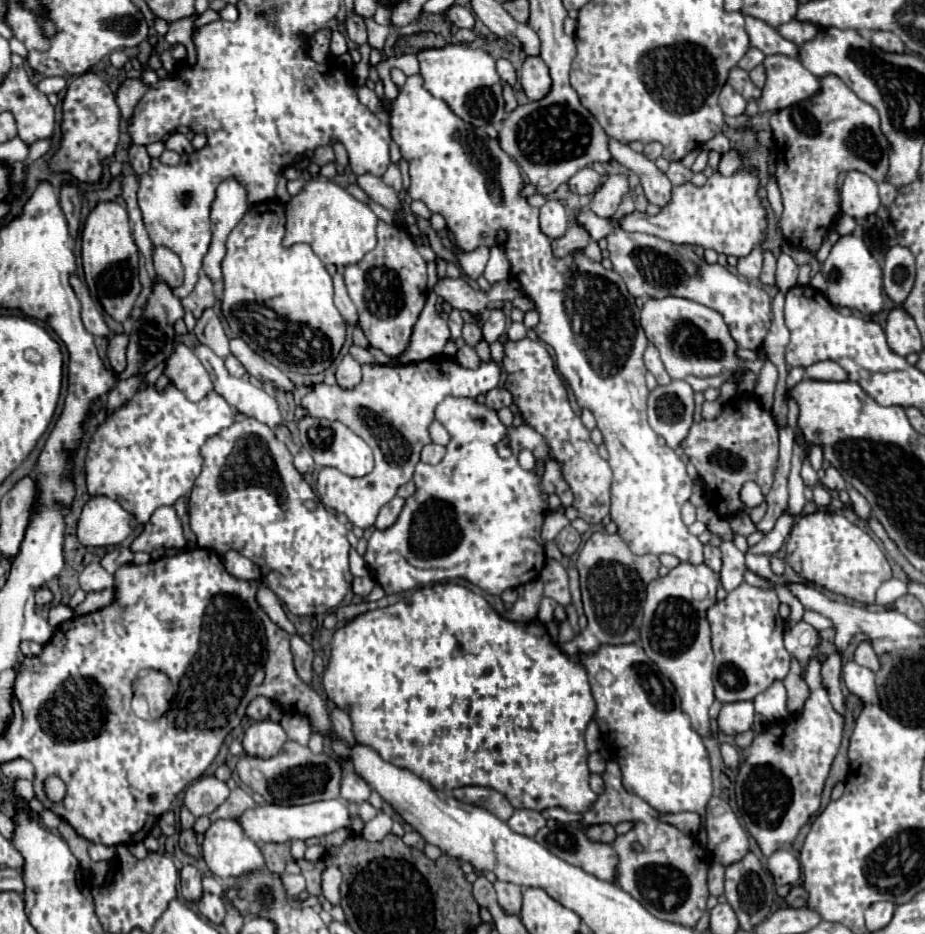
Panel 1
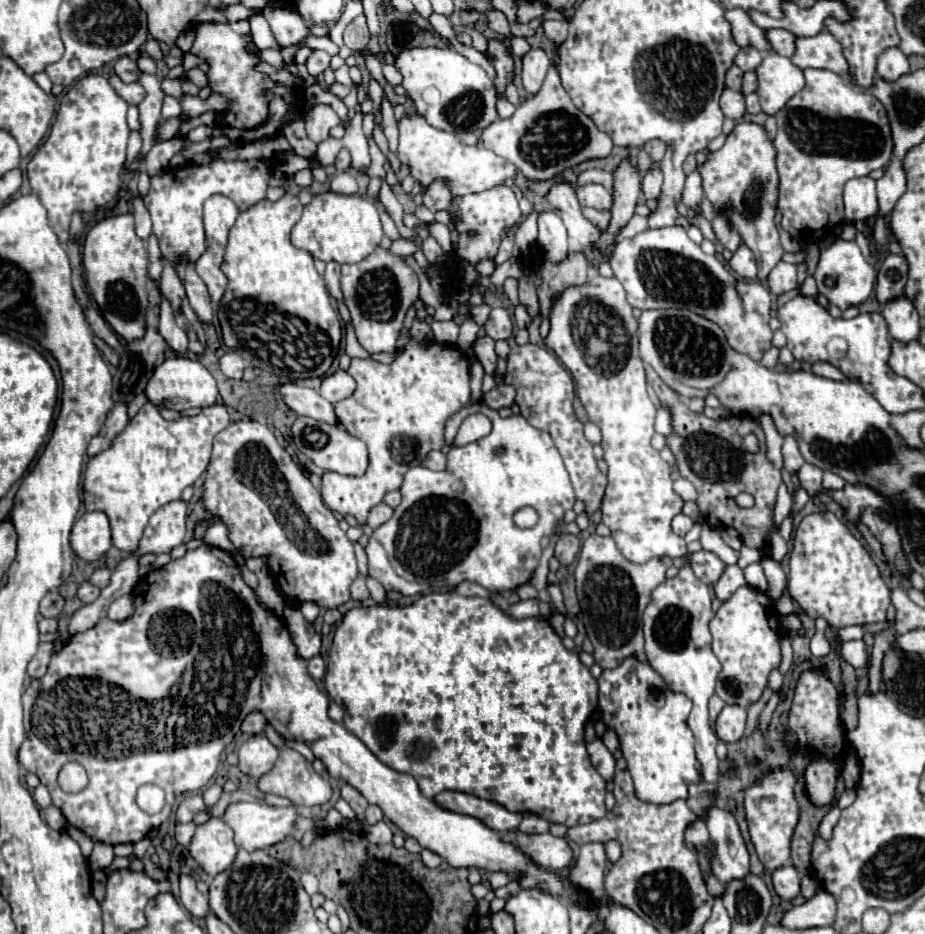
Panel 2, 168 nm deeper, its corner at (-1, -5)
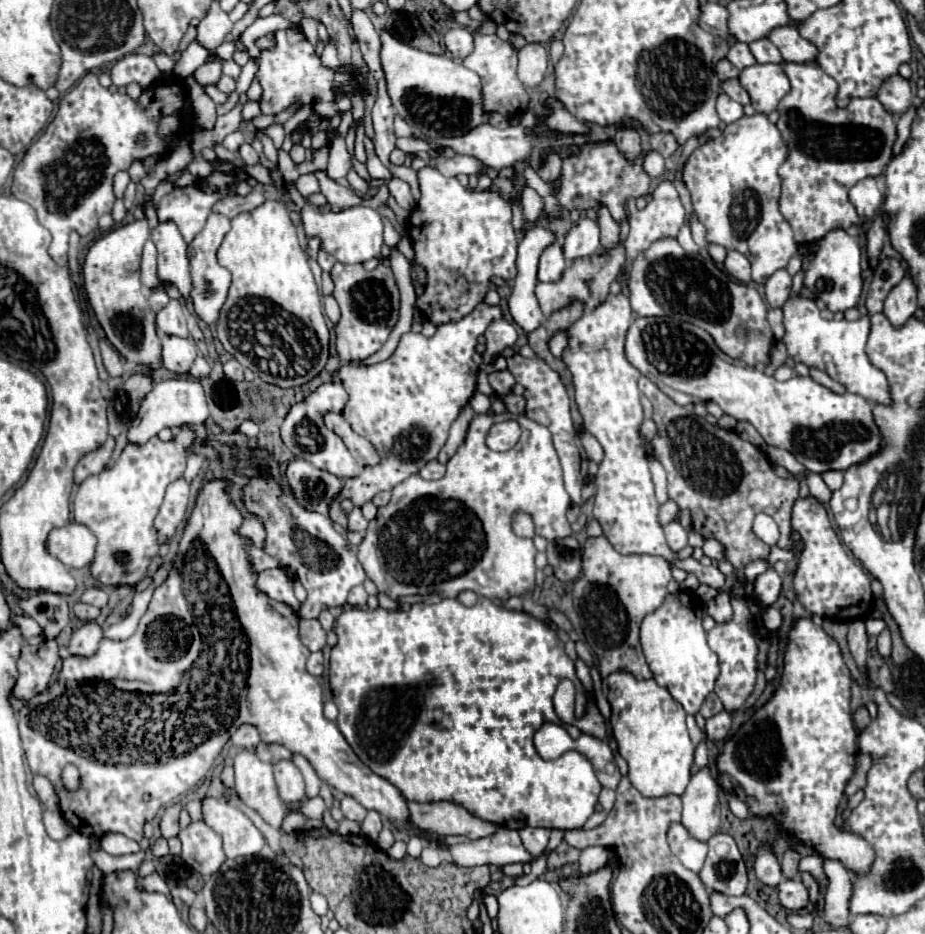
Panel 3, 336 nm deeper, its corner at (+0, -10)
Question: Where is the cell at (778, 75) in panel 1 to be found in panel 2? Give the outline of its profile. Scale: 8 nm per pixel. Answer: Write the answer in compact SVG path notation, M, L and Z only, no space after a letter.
M776 52L764 56L762 64L756 68L756 74L760 106L768 116L782 110L784 104L806 86L802 70L794 66L790 58Z

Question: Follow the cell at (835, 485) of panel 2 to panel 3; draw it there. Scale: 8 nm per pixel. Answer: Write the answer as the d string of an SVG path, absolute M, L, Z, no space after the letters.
M825 471L825 473L823 473L823 481L827 483L827 487L829 487L831 491L835 491L835 489L839 489L841 483L843 483L843 473L841 473L841 471Z

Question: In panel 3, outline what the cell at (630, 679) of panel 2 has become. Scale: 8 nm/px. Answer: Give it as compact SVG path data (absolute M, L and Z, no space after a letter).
M619 671L603 679L603 683L609 687L607 691L607 701L611 705L611 727L613 727L613 737L619 747L619 755L627 761L629 765L629 779L633 787L647 797L663 797L663 795L681 795L691 779L689 769L693 765L693 751L695 745L689 739L687 725L685 725L685 711L679 701L675 701L667 689L659 687L653 679L649 681L637 681L631 673Z

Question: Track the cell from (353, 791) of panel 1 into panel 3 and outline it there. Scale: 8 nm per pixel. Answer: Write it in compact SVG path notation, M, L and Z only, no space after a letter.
M343 797L341 799L341 813L345 815L345 819L361 823L365 819L365 815L367 815L367 809L363 805L359 805L353 797Z

